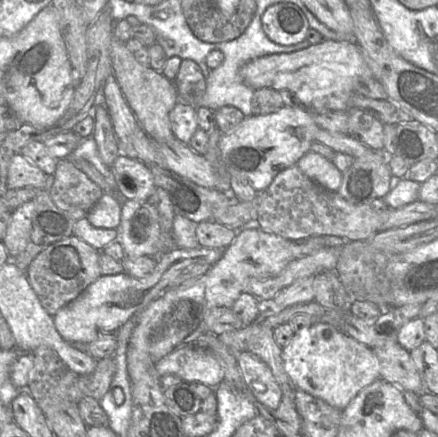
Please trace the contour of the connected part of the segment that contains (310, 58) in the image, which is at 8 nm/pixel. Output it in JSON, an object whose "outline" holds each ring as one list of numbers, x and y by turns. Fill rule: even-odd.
{"outline":[[324,39,322,42,306,49,291,53,272,54,258,57,246,62,239,71,241,80,252,89,270,88,277,91,289,90,301,102,302,107,310,112,350,111,351,96,355,85,361,78,373,76,362,50,350,39,334,41]]}

